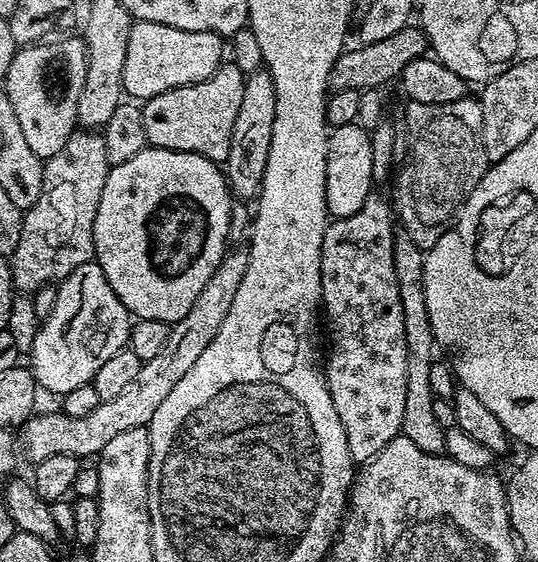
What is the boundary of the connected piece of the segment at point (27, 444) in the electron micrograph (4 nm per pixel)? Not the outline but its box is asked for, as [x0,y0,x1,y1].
[18,249,248,465]

